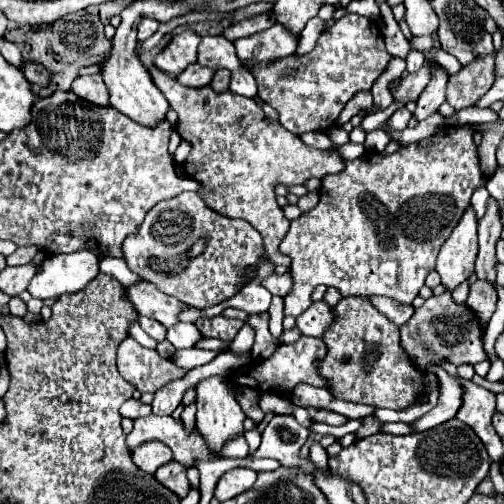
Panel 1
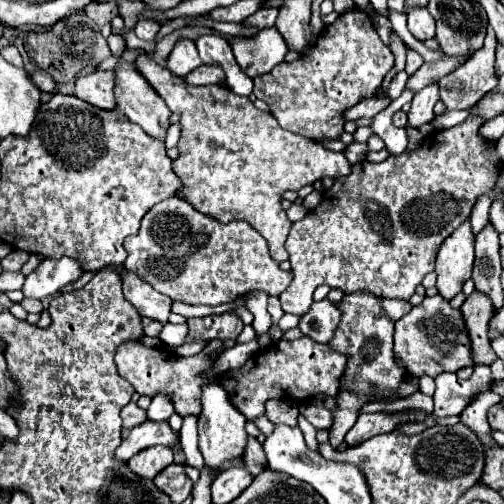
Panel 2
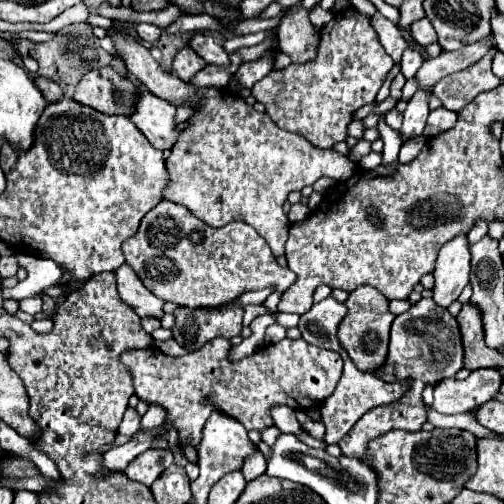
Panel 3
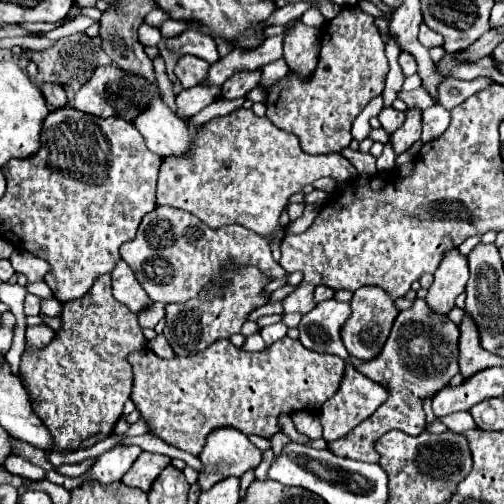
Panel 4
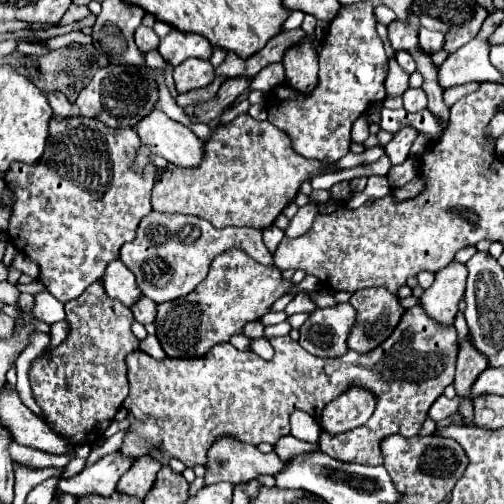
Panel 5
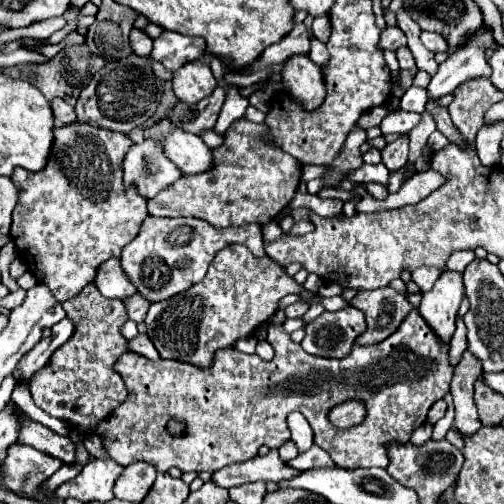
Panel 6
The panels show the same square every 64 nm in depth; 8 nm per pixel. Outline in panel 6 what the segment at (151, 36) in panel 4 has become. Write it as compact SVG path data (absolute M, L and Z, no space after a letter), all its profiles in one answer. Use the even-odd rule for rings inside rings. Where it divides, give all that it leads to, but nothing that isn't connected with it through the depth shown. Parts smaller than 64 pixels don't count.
M134 28L130 32L130 44L132 44L132 50L134 50L136 56L150 56L152 46L154 46L154 40L144 30Z

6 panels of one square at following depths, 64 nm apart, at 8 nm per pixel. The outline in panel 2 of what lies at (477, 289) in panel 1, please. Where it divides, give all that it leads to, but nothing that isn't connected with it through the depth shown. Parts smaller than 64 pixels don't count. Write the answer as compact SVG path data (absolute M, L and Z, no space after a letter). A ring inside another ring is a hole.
M474 290L462 304L462 312L468 330L472 332L472 348L476 348L476 364L492 364L498 356L490 348L490 338L488 338L488 322L494 312L490 296L486 296L480 290Z

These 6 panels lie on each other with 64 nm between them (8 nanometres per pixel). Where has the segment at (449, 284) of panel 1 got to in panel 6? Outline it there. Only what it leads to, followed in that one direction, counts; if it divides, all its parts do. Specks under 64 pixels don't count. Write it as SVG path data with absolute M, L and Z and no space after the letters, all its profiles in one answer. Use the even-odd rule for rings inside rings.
M444 270L436 280L434 288L422 294L418 312L432 328L436 328L436 334L444 342L448 342L454 334L456 328L454 322L462 298L464 298L462 272L450 272L450 270Z

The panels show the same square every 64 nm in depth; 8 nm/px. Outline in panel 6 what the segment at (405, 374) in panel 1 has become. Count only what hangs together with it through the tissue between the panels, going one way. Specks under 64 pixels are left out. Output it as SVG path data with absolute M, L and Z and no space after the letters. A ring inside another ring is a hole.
M376 288L368 292L358 292L352 300L352 306L364 312L366 330L356 338L356 346L372 346L396 332L398 324L412 310L404 294L388 288Z

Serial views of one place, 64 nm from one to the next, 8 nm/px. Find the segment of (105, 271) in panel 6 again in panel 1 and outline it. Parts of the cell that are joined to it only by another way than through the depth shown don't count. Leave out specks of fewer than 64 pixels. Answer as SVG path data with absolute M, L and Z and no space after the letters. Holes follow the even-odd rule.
M146 282L130 286L128 296L140 316L154 318L166 328L172 328L174 324L178 324L180 322L178 316L184 312L184 304L178 298L162 294L156 288L152 288L152 284L146 284Z

